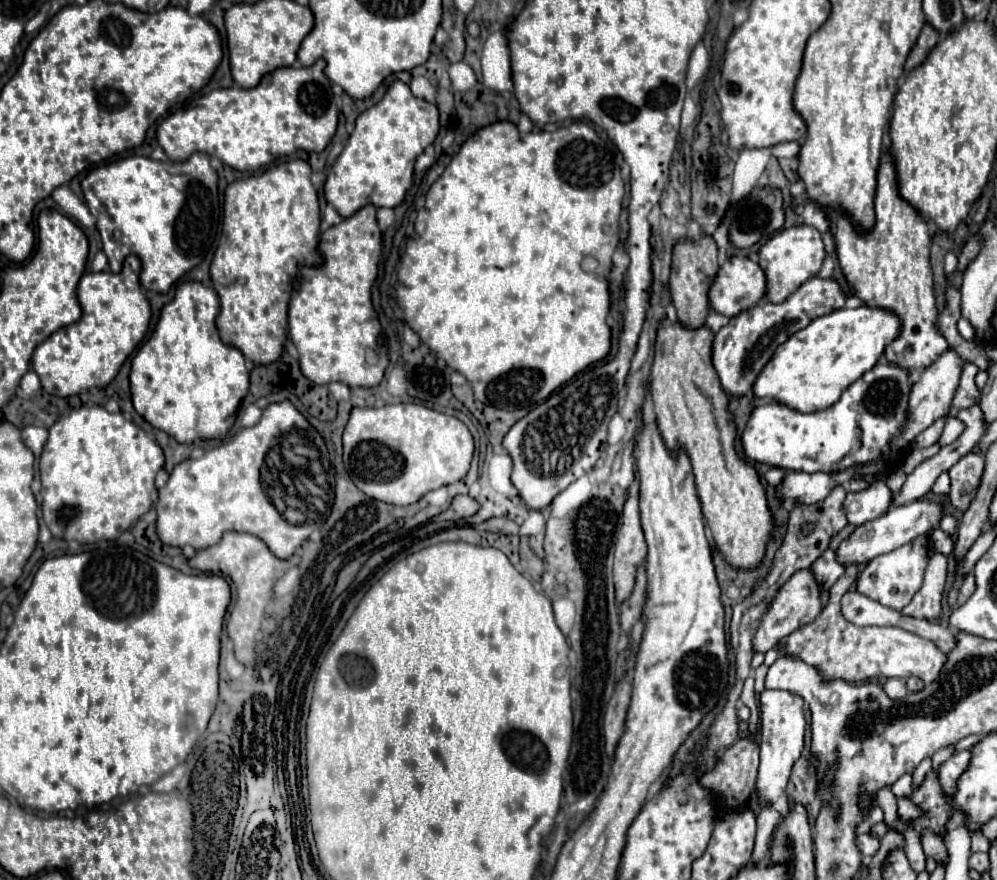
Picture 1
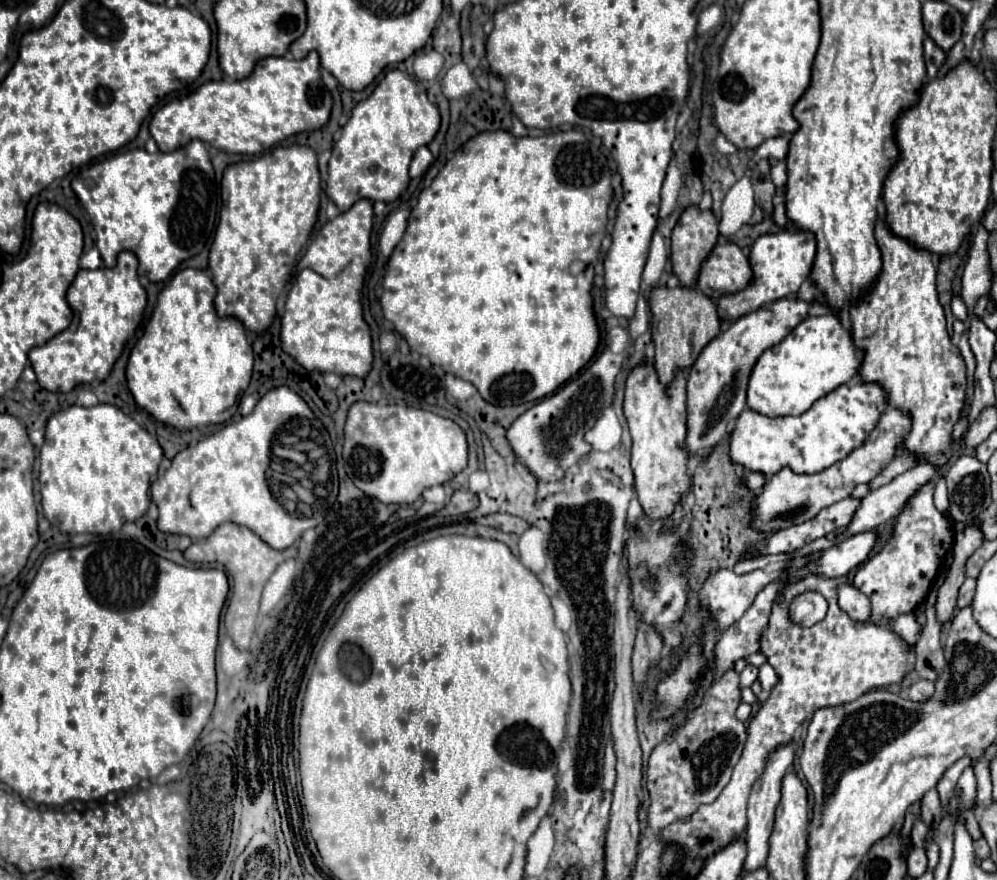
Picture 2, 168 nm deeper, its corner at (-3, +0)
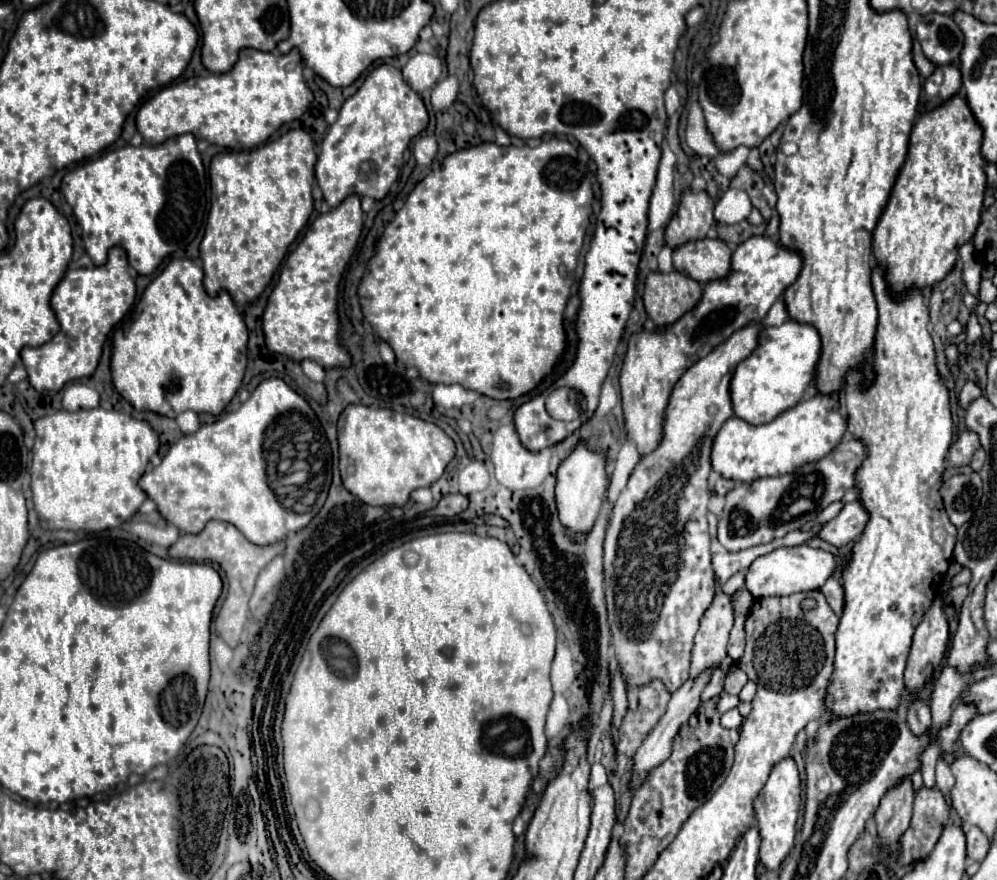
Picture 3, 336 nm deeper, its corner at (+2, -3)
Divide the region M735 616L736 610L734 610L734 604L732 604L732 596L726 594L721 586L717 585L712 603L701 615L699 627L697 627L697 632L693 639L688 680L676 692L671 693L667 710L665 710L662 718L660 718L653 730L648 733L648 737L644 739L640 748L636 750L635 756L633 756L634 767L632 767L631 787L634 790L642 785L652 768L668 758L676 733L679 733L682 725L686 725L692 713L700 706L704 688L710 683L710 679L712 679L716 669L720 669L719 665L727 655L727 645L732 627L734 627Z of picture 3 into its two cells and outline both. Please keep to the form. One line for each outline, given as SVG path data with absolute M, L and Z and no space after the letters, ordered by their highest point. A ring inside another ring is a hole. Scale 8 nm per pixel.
M717 585L712 603L701 615L693 639L689 677L696 678L706 668L720 665L724 660L735 616L732 596Z
M713 664L706 668L706 670L696 676L696 678L688 677L688 680L686 680L676 692L671 693L667 710L665 710L665 713L656 726L654 726L653 730L648 733L648 737L644 739L640 748L636 750L635 756L633 756L634 767L632 767L631 787L634 790L642 785L642 782L644 782L648 772L652 770L652 768L658 766L658 764L664 762L664 759L668 758L668 755L671 753L673 738L676 736L676 733L679 733L682 725L686 725L692 713L700 706L701 695L703 694L704 688L710 683L710 679L712 679L712 675L716 669L720 669L719 664Z

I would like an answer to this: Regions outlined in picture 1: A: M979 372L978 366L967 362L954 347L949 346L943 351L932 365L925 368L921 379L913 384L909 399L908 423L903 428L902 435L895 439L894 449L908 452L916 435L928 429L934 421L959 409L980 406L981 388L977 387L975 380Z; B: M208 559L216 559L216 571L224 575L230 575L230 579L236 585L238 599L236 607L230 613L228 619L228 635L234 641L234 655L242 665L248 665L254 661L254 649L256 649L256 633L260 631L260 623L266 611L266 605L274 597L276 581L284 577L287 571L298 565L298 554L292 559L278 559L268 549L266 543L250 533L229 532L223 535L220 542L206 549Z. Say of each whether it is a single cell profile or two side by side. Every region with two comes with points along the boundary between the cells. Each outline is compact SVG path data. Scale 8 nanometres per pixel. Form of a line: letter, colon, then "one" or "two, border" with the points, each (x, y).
A: two, border (966, 361), (961, 370), (958, 386), (954, 391), (951, 401), (950, 409), (952, 411)
B: one

